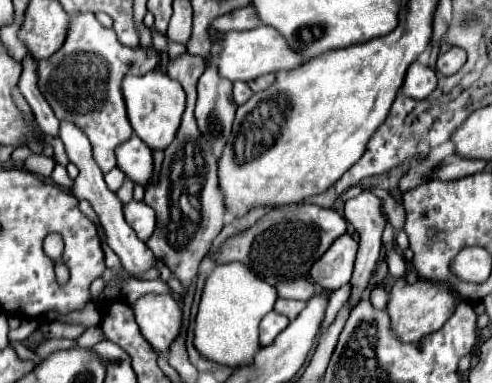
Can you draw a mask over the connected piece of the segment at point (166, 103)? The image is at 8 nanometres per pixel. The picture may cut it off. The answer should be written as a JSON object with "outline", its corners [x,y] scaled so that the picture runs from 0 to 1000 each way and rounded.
{"outline":[[[305,185],[305,191],[289,196],[289,201],[260,196],[248,211],[248,243],[252,243],[260,311],[264,311],[264,326],[268,326],[272,347],[309,394],[337,389],[350,373],[350,363],[358,358],[358,347],[362,347],[370,295],[374,295],[374,279],[378,279],[378,243],[366,227],[366,217],[358,217],[354,206],[346,206],[329,185]]]}

